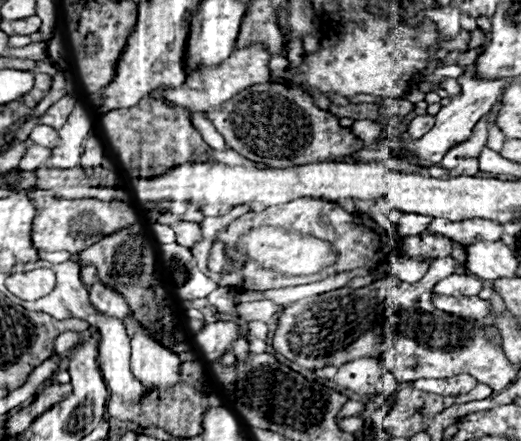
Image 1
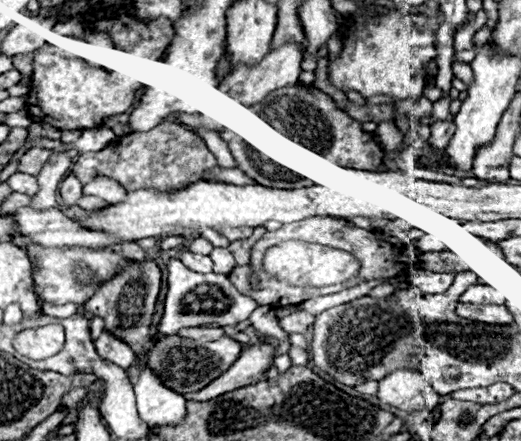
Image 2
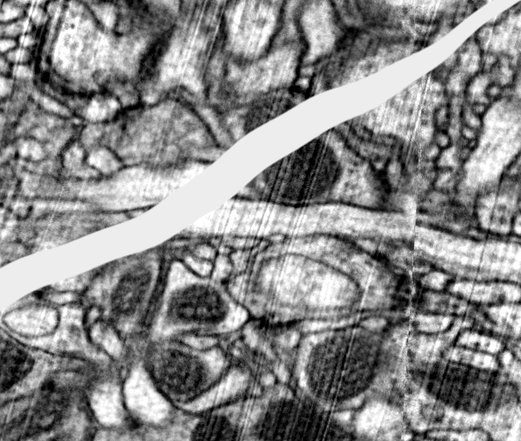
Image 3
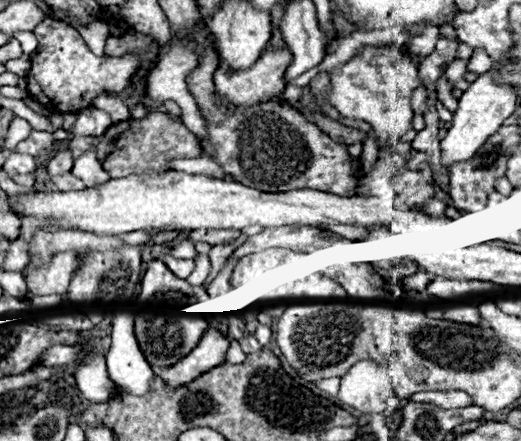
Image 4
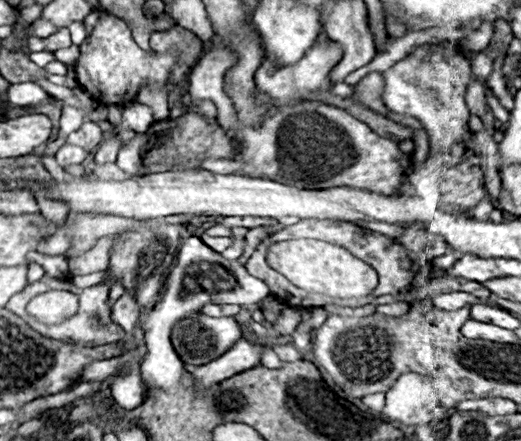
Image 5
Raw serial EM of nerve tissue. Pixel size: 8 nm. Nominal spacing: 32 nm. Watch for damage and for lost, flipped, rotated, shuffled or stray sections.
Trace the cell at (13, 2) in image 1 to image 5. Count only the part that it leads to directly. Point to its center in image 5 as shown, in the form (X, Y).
(41, 29)

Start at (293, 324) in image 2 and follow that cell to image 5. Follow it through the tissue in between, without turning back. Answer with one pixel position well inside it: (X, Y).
(315, 317)

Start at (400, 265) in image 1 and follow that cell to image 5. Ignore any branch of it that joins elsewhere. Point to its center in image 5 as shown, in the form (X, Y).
(453, 301)

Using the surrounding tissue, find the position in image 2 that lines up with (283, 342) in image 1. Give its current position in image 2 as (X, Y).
(323, 356)

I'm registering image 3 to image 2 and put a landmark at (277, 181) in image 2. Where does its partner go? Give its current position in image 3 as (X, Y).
(292, 197)

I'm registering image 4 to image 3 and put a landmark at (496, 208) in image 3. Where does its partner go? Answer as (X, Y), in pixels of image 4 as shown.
(469, 185)

